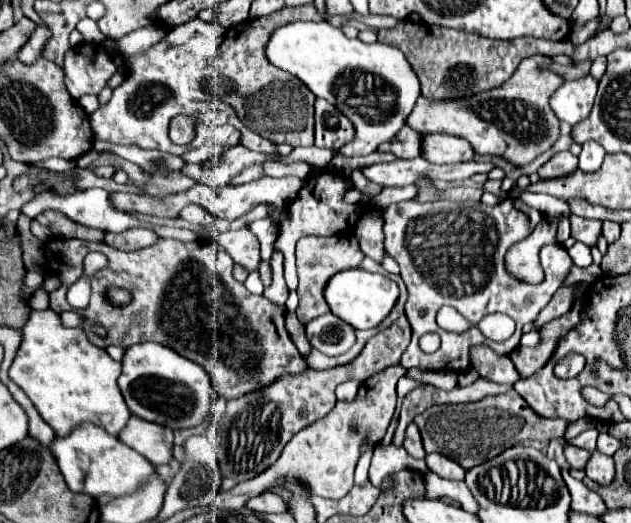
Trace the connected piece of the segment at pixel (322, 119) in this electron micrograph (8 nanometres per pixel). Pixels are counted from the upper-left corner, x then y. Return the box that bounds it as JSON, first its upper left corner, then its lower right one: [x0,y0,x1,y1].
[315,99,353,151]

